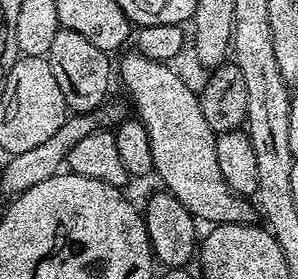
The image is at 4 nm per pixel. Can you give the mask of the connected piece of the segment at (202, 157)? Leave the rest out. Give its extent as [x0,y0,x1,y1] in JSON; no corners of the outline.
[121,51,255,224]

